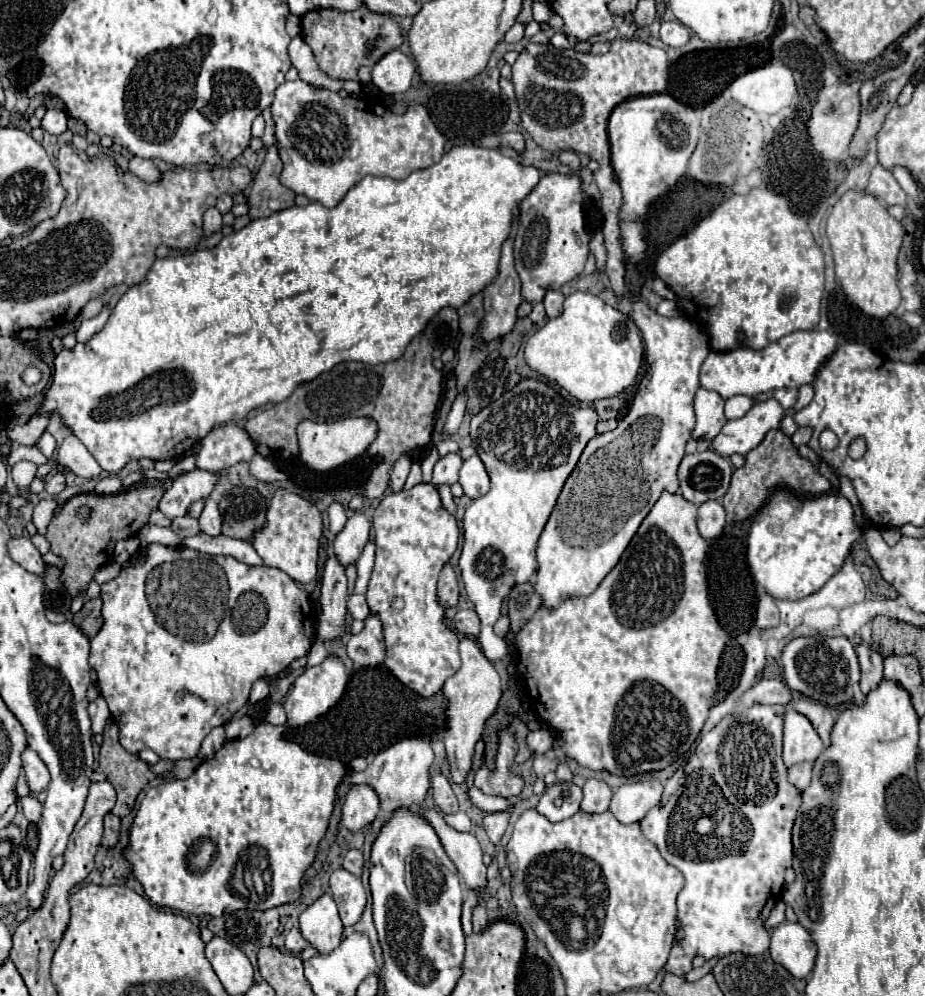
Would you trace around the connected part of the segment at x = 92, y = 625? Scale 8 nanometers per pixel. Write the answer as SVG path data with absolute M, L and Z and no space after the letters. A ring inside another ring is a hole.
M89 599L79 613L73 615L73 623L77 623L87 637L93 637L101 629L101 601Z

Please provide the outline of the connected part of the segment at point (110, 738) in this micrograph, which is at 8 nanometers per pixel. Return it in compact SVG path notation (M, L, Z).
M109 721L109 725L107 725L105 731L103 731L103 745L101 745L101 753L99 753L99 765L101 765L101 771L105 773L107 781L109 781L109 783L115 787L115 791L117 791L117 805L113 807L111 813L117 815L117 817L125 817L125 815L131 813L139 791L141 791L155 775L151 773L149 765L139 759L137 753L129 753L129 751L125 751L125 749L121 747L117 733L119 733L117 725L115 725L113 721Z

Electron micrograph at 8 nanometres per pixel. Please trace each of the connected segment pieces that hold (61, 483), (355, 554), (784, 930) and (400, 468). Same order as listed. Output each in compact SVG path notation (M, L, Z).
M55 473L51 479L45 481L45 491L47 491L51 497L59 495L63 489L65 489L65 475L63 475L63 473Z
M355 511L347 519L343 531L337 535L333 543L333 551L337 559L341 559L341 563L349 565L359 559L365 543L369 541L369 529L371 529L371 523L361 511Z
M781 923L771 931L771 959L781 963L793 977L803 979L813 969L817 947L799 923Z
M409 455L401 457L401 459L395 463L395 467L393 467L393 471L391 471L391 489L393 489L393 491L401 491L401 489L403 489L405 479L407 479L407 475L409 475L409 469L411 469L411 457L409 457Z

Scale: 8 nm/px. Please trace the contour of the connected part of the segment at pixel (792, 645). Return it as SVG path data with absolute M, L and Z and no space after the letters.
M795 637L785 645L781 653L781 663L785 681L793 691L825 705L849 703L853 699L853 685L859 683L857 655L847 637Z

